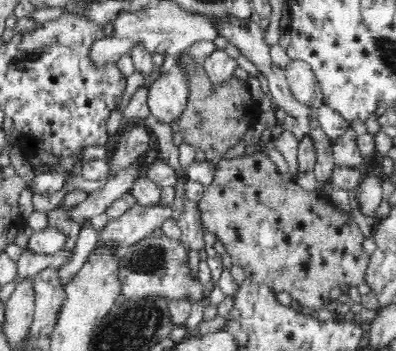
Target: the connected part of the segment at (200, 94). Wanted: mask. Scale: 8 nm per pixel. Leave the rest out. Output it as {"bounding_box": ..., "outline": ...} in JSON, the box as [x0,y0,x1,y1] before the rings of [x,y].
{"bounding_box":[174,55,259,164],"outline":[[[191,55],[180,57],[175,68],[186,73],[188,100],[174,128],[181,133],[183,141],[204,152],[205,160],[217,164],[229,148],[241,143],[245,133],[257,121],[259,104],[252,98],[247,82],[237,79],[235,74],[224,82],[213,82],[204,64]]]}

